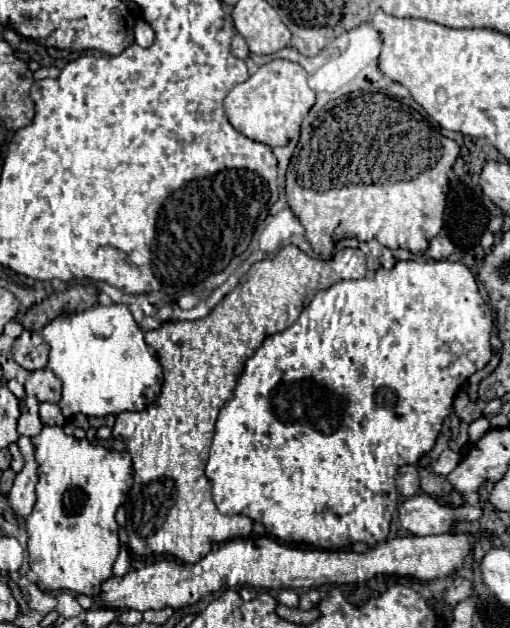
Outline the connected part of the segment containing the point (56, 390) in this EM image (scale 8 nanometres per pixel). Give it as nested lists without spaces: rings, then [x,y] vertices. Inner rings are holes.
[[[38,369],[28,375],[26,393],[34,395],[40,403],[58,403],[62,397],[62,381],[50,369]]]

